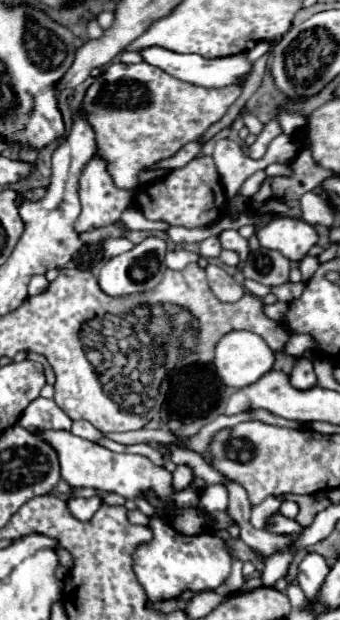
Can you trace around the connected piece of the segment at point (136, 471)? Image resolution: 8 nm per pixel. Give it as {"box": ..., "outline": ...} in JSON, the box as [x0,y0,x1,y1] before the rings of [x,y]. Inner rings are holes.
{"box":[35,429,203,507],"outline":[[[35,429],[35,433],[39,435],[39,439],[45,439],[57,451],[57,457],[59,457],[59,463],[61,463],[61,477],[71,487],[95,487],[95,489],[101,489],[105,493],[117,493],[117,495],[121,495],[125,499],[135,499],[143,491],[153,491],[163,501],[175,499],[177,507],[193,507],[193,505],[197,505],[199,491],[203,489],[201,479],[195,479],[189,489],[175,493],[171,489],[171,473],[165,471],[163,467],[153,465],[143,455],[113,453],[107,447],[101,447],[101,445],[93,443],[93,441],[87,441],[87,439],[81,439],[81,437],[73,435],[71,431],[55,431],[55,429],[41,431],[41,429]]]}

